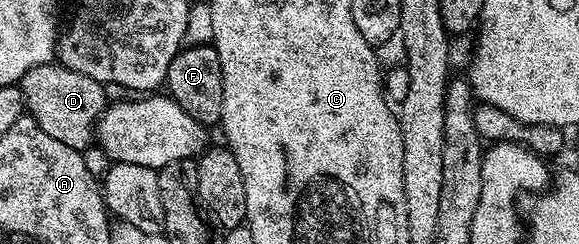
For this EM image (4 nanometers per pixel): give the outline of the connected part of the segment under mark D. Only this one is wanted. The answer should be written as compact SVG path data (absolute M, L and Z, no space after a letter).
M53 61L25 71L18 86L24 94L27 114L36 120L42 133L81 153L87 152L88 146L93 146L96 125L106 106L105 84Z

